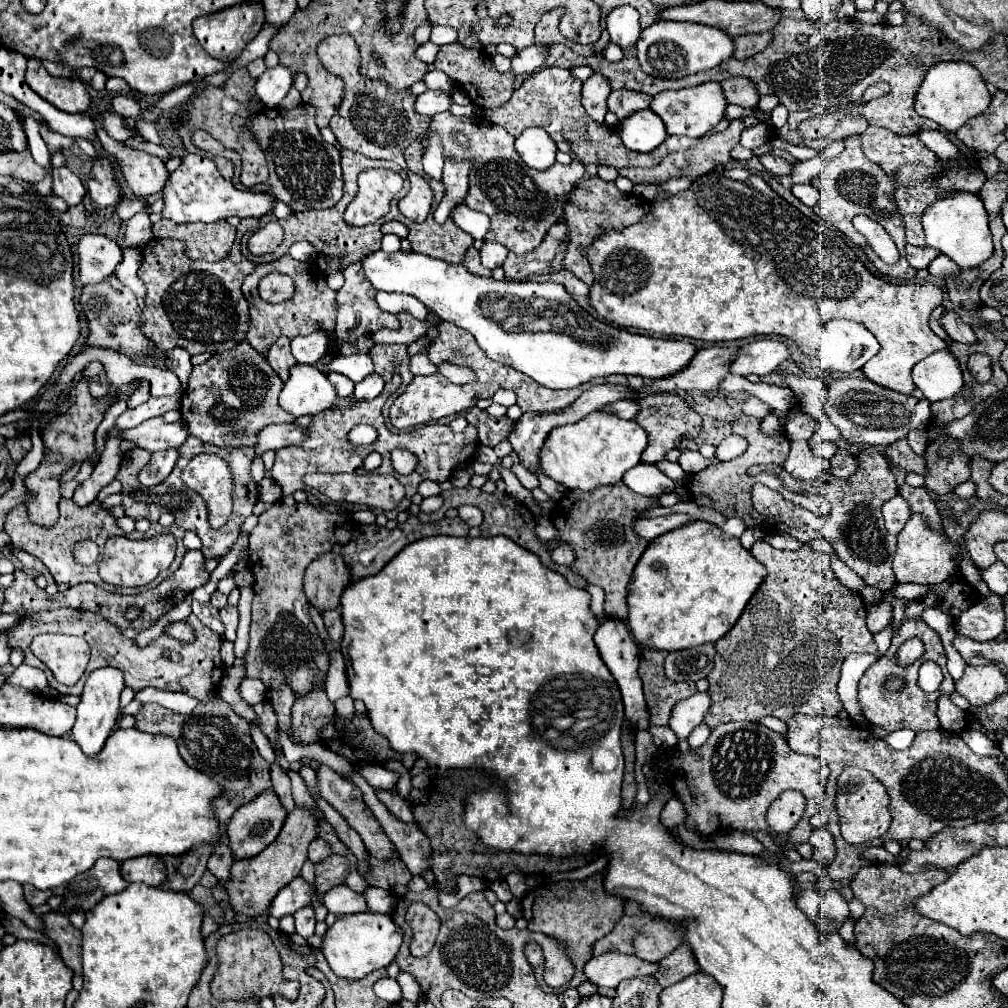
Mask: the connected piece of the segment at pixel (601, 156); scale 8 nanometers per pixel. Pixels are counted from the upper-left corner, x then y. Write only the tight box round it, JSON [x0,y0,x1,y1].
[484,68,730,168]

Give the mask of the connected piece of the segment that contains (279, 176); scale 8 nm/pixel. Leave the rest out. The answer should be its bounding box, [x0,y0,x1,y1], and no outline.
[248,104,344,212]

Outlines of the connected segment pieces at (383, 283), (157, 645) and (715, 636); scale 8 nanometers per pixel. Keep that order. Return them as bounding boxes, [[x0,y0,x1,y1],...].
[[360,250,696,388],[8,610,224,704],[628,520,766,650]]

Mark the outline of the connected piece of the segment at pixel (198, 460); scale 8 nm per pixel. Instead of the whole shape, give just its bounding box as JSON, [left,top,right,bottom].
[182,454,234,528]

